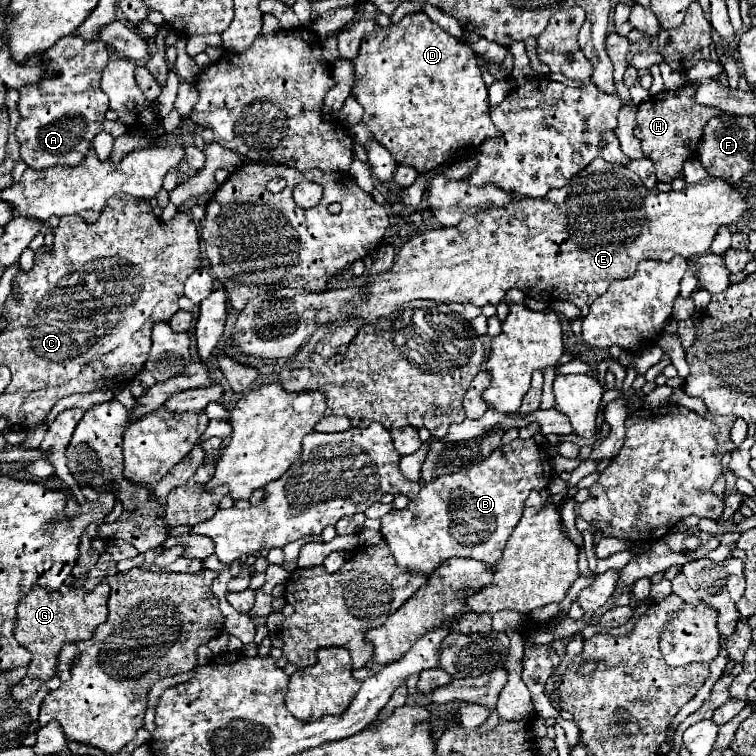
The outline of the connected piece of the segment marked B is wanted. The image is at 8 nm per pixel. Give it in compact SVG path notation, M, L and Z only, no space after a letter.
M515 439L497 447L479 465L443 475L425 483L415 499L401 511L381 519L383 539L389 543L399 567L431 575L451 557L471 557L495 565L513 527L519 523L529 493L543 491L553 477L553 467L535 439Z

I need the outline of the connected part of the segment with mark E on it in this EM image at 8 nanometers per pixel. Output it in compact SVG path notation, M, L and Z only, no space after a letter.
M595 159L595 163L587 165L579 175L575 175L567 187L553 189L545 197L525 197L505 209L491 207L475 215L463 215L457 227L429 229L415 235L403 243L393 267L373 279L361 275L349 281L337 281L323 291L279 289L275 295L251 299L235 321L231 345L237 347L243 355L253 355L259 359L287 359L293 357L325 323L335 323L341 327L343 323L359 321L359 329L365 325L377 325L381 317L389 317L395 309L415 299L431 299L437 303L473 303L479 307L487 303L497 305L513 287L521 289L527 297L533 299L571 301L579 307L581 317L585 317L591 303L603 295L603 291L607 291L613 281L635 275L639 261L669 261L673 255L695 259L709 251L711 241L721 225L739 223L745 211L747 201L733 185L725 183L723 179L709 177L701 183L687 185L683 191L661 193L657 189L647 189L627 167Z

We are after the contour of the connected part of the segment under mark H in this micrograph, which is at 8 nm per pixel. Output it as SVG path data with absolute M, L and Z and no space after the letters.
M685 83L679 89L665 89L649 97L637 109L637 125L635 137L641 141L643 153L655 163L657 179L663 183L671 183L677 177L683 177L683 163L697 155L697 145L703 137L703 129L711 117L723 115L715 107L707 107L697 103L695 91L697 83Z

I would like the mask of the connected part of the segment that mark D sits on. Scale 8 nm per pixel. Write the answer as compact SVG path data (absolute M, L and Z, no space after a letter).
M421 11L405 15L397 25L379 27L367 35L353 65L357 83L351 93L365 109L363 123L397 163L409 165L421 175L463 155L471 155L485 139L499 135L489 119L487 87L477 65L477 55L465 41L451 37Z

